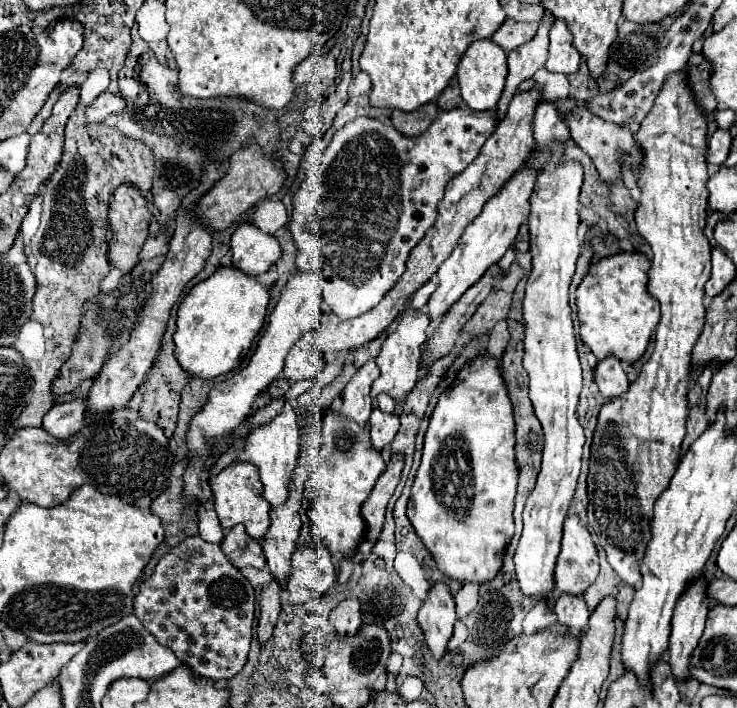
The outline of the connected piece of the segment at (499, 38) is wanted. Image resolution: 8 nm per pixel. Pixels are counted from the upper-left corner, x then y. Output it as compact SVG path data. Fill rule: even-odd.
M507 18L499 26L499 30L493 34L493 42L499 44L505 52L511 52L517 46L529 42L535 36L537 26L539 26L537 22L517 22L517 20Z

